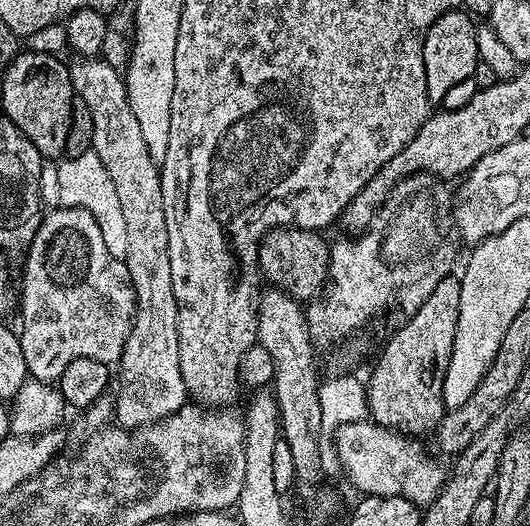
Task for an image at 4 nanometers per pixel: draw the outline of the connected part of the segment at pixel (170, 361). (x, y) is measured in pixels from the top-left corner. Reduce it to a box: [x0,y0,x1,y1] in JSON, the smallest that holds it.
[70,57,190,429]

